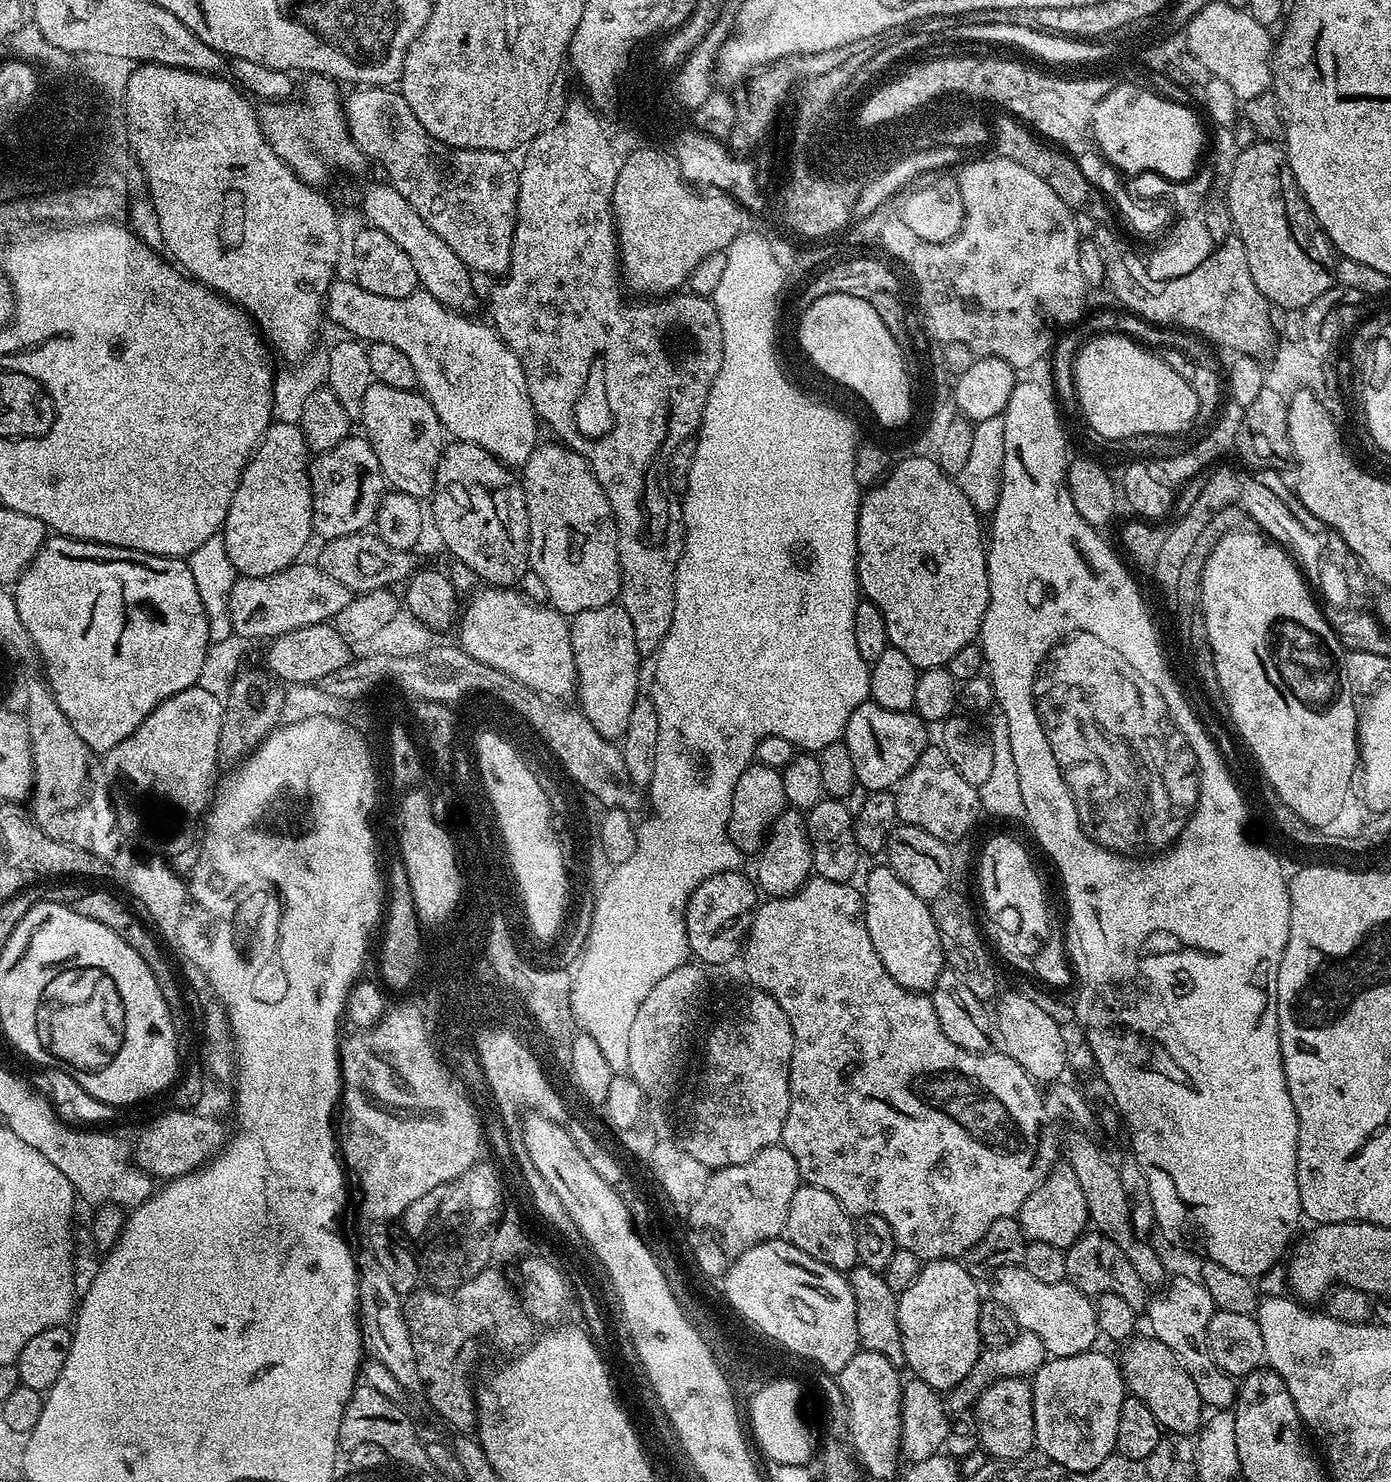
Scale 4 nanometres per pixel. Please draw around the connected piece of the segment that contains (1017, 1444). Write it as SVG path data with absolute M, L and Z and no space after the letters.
M1025 1377L1002 1378L994 1382L976 1401L974 1411L980 1427L980 1447L985 1448L989 1457L1017 1460L1036 1448L1032 1385Z

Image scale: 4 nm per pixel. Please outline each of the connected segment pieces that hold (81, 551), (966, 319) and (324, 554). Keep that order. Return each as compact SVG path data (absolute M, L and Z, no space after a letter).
M59 534L45 539L44 545L30 562L28 569L15 581L14 595L18 614L23 626L29 631L30 638L36 647L36 654L42 665L42 675L47 680L62 714L69 719L71 726L78 732L86 746L97 754L107 754L111 748L118 746L122 738L134 734L138 726L166 698L182 690L193 687L202 674L203 663L210 641L206 626L206 610L202 610L202 598L198 598L198 586L194 586L194 574L190 574L187 559L174 556L155 556L149 552L135 552L129 548L115 548L109 544L92 544L89 540L72 540Z
M995 154L989 156L989 160L969 159L959 169L960 176L955 177L955 182L962 194L964 225L960 228L959 234L944 244L917 243L915 245L917 248L912 252L912 276L916 279L917 290L920 291L918 304L922 309L922 320L928 323L928 332L934 339L940 340L941 345L962 342L962 346L970 346L970 350L975 352L977 357L1002 358L1014 370L1021 370L1020 368L1034 367L1044 355L1047 357L1053 351L1054 341L1058 336L1056 327L1064 330L1081 319L1080 311L1084 308L1084 292L1086 292L1081 266L1078 263L1081 238L1075 229L1072 209L1066 206L1066 202L1062 202L1062 198L1058 198L1058 194L1054 194L1054 190L1050 190L1050 186L1046 186L1046 182L1042 182L1042 178L1038 178L1038 174L1026 170L1026 166L1018 166L1018 162L1010 162L1010 158L1002 158Z
M372 530L334 538L321 543L319 546L321 547L320 553L314 556L314 563L323 572L330 574L330 578L342 582L342 586L346 586L354 594L403 585L420 566L420 562L418 562L413 551L390 547L388 541L383 540L380 535Z

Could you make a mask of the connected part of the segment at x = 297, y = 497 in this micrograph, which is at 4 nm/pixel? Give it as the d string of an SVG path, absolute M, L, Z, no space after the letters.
M273 422L264 431L244 472L240 475L222 535L226 554L240 576L262 578L301 559L308 539L313 539L312 491L308 466L310 449L299 423Z

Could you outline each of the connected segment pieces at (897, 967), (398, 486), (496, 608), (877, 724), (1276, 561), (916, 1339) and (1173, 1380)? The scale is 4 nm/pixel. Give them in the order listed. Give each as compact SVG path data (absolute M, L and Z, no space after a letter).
M887 866L874 869L865 878L862 895L866 930L870 930L870 942L874 942L874 950L878 950L882 966L886 966L886 974L906 990L931 993L938 982L938 974L946 965L929 901L918 898L918 894L914 894L914 890L910 890L910 886Z
M373 382L362 398L358 417L364 423L363 435L378 454L380 469L385 481L395 491L417 498L428 498L436 486L436 467L444 453L446 433L434 406L419 390L395 388Z
M481 587L481 592L476 592L468 600L468 605L463 605L458 616L458 629L460 640L458 647L472 659L485 663L494 670L505 672L512 679L518 679L533 691L551 698L556 702L567 701L568 695L577 691L576 662L574 646L572 645L572 630L569 617L557 612L551 606L531 600L515 587L493 588Z
M865 702L850 714L842 742L850 750L850 762L854 762L856 782L869 792L886 792L895 789L914 762L930 747L929 725L915 711L899 712Z
M1228 532L1212 548L1212 553L1204 560L1204 569L1200 572L1200 603L1198 609L1205 616L1206 634L1213 651L1214 666L1217 667L1219 695L1228 703L1228 712L1240 731L1246 747L1252 751L1256 764L1260 767L1263 779L1277 792L1278 798L1298 814L1301 825L1308 824L1316 830L1322 830L1337 817L1342 804L1350 799L1348 791L1352 788L1352 779L1358 776L1358 707L1344 669L1346 648L1340 643L1337 632L1329 623L1329 617L1320 613L1312 592L1308 589L1305 577L1297 561L1280 544L1267 535L1256 532Z
M929 1260L910 1282L905 1292L898 1296L898 1326L902 1334L904 1364L912 1367L911 1375L937 1390L953 1388L974 1366L982 1345L978 1334L978 1310L982 1292L976 1289L977 1277L963 1263L951 1260Z
M1151 1334L1137 1335L1123 1345L1118 1355L1120 1372L1124 1375L1124 1387L1133 1396L1137 1396L1146 1406L1150 1406L1150 1414L1160 1423L1165 1433L1177 1432L1184 1436L1187 1432L1195 1433L1201 1427L1202 1405L1198 1398L1198 1390L1194 1386L1194 1378L1186 1374L1182 1362L1161 1340Z

